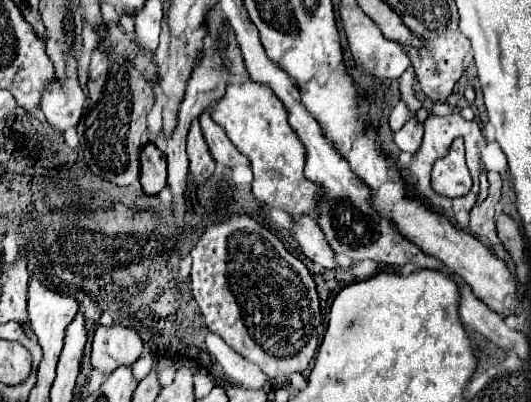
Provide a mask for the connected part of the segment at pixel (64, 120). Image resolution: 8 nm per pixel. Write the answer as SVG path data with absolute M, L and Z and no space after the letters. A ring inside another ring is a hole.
M67 54L65 62L67 78L59 82L53 78L45 86L45 94L41 96L41 110L51 126L57 126L61 132L65 132L69 126L75 126L83 114L85 94L77 82L77 62L71 54Z

